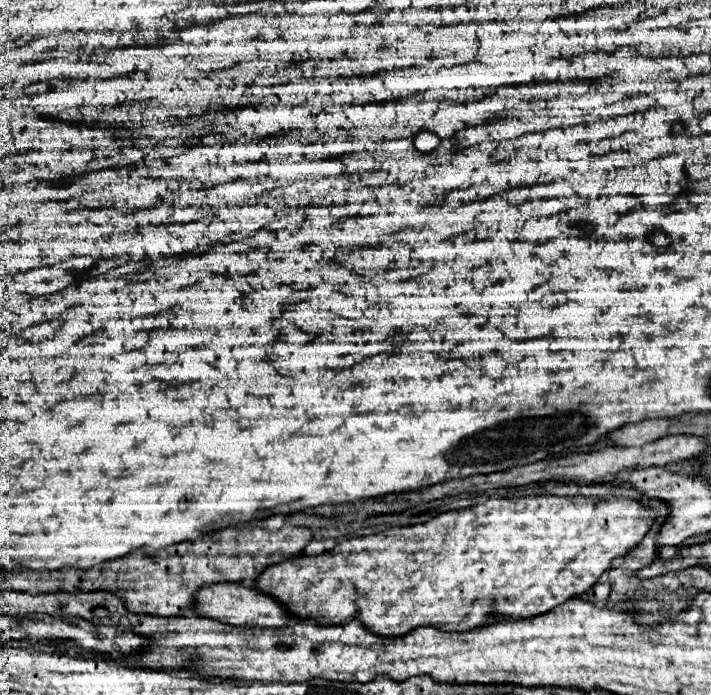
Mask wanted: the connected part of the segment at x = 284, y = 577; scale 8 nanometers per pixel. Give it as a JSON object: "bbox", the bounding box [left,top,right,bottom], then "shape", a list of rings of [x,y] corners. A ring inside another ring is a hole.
{"bbox":[256,494,656,636],"shape":[[[538,494],[524,496],[520,502],[490,497],[486,506],[448,510],[424,524],[350,538],[318,556],[296,556],[272,564],[256,578],[256,588],[278,598],[294,616],[316,618],[320,624],[344,624],[344,620],[358,618],[368,630],[382,636],[402,636],[416,626],[464,632],[486,624],[492,614],[530,618],[588,592],[610,570],[614,558],[626,556],[640,544],[654,520],[656,512],[632,498],[594,504],[592,496]]]}

